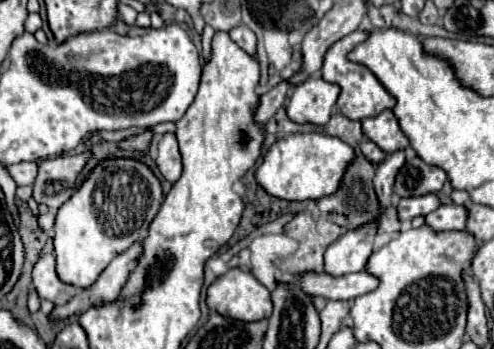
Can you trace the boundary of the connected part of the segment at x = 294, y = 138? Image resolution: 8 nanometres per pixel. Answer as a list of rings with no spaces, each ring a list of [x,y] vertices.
[[[297,133],[279,139],[267,153],[261,167],[255,171],[257,183],[273,197],[287,201],[307,201],[333,195],[347,171],[355,161],[355,151],[351,145],[337,137],[323,133]]]

